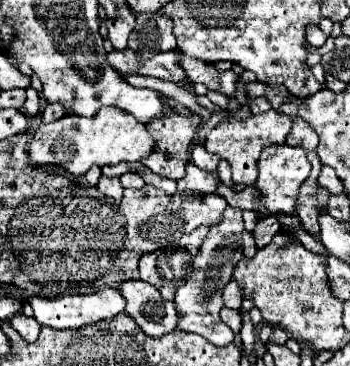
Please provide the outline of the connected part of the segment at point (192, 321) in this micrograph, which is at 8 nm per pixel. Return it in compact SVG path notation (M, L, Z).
M228 206L224 210L224 218L220 224L212 226L208 230L208 236L204 238L204 244L198 248L192 264L190 278L176 290L176 312L178 312L178 328L184 332L194 332L204 336L214 346L226 346L234 340L234 332L220 320L220 308L222 304L222 290L226 282L232 280L232 268L242 256L242 210Z

